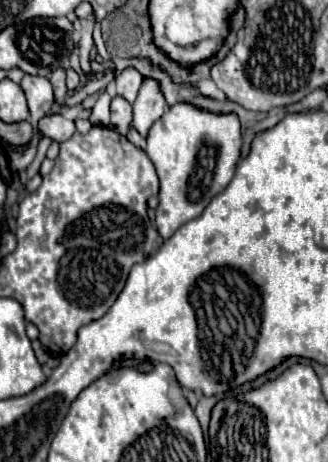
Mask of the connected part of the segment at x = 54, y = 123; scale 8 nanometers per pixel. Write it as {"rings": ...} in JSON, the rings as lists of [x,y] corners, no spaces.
{"rings":[[[47,114],[37,122],[37,130],[57,142],[65,142],[75,134],[75,122],[63,118],[61,114]]]}

